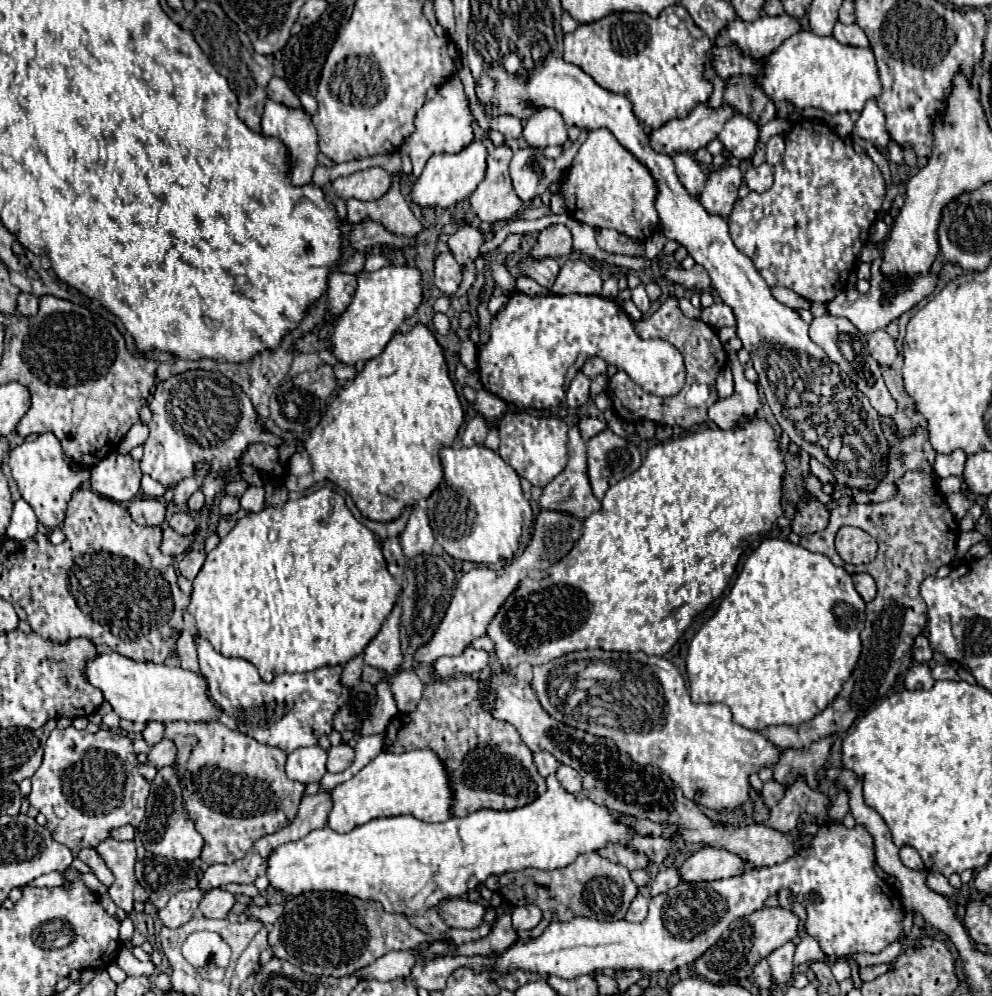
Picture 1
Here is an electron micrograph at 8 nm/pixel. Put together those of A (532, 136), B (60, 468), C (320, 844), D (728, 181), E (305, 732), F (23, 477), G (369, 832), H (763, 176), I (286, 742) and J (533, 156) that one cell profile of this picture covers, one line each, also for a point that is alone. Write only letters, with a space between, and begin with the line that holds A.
A
B F
C G
D
E I
H
J

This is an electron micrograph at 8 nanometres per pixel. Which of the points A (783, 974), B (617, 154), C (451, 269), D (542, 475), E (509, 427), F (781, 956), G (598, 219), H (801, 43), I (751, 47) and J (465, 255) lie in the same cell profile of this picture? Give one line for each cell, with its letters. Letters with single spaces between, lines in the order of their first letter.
A F
B G
C
D E
H
I
J

